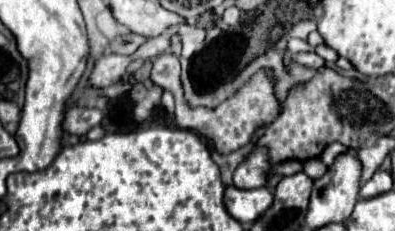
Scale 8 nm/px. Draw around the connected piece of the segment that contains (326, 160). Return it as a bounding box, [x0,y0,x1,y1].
[321,142,348,166]

